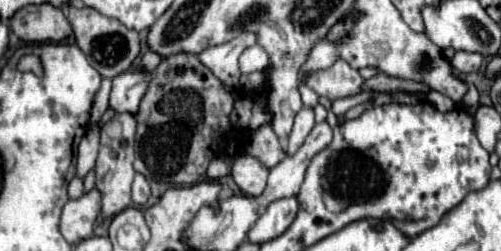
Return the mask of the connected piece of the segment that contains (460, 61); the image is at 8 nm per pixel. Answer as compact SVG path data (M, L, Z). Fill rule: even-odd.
M457 51L455 57L451 59L451 65L457 73L463 73L463 75L469 75L469 73L477 73L483 65L483 55L479 53L467 53L467 51Z

